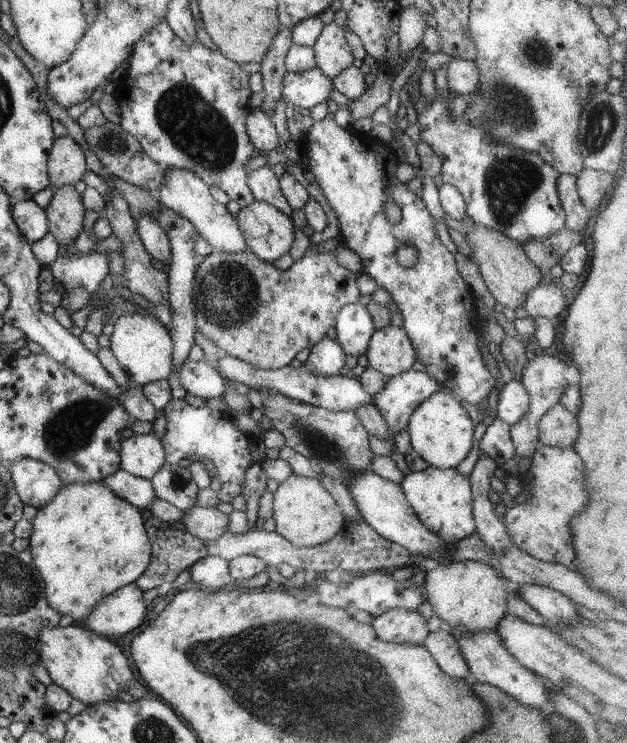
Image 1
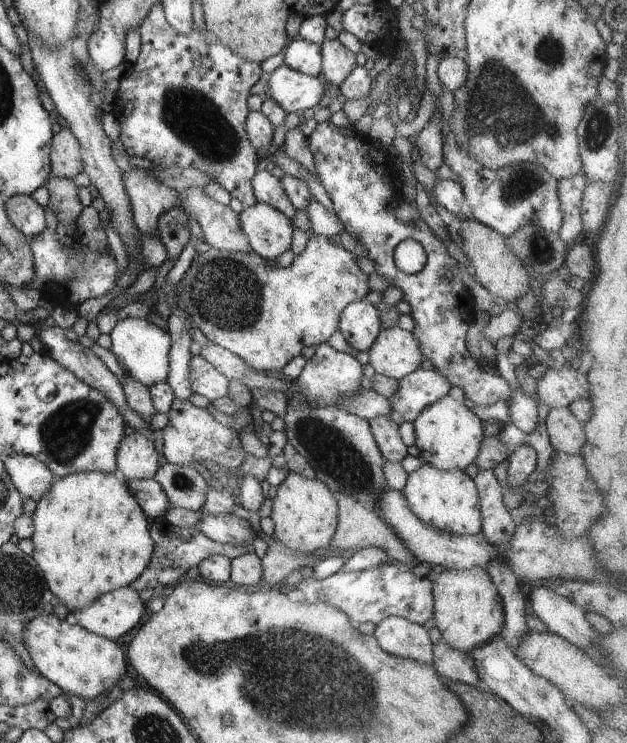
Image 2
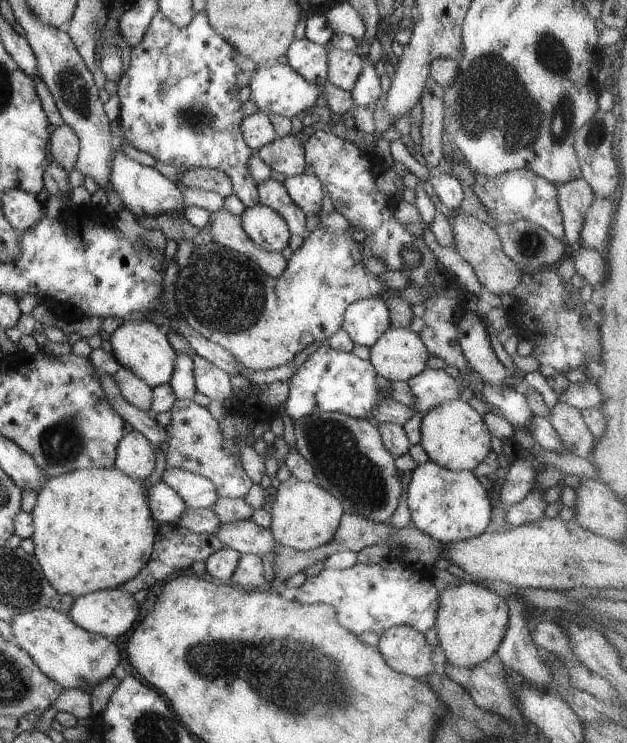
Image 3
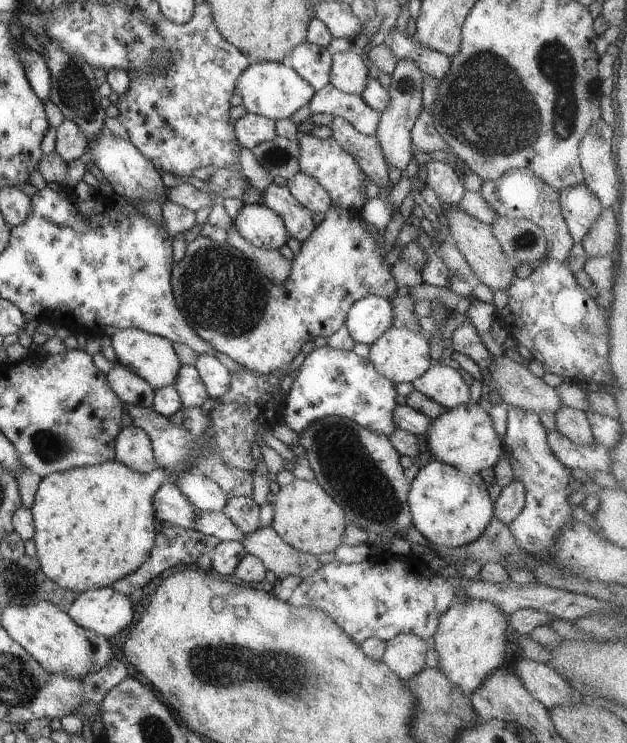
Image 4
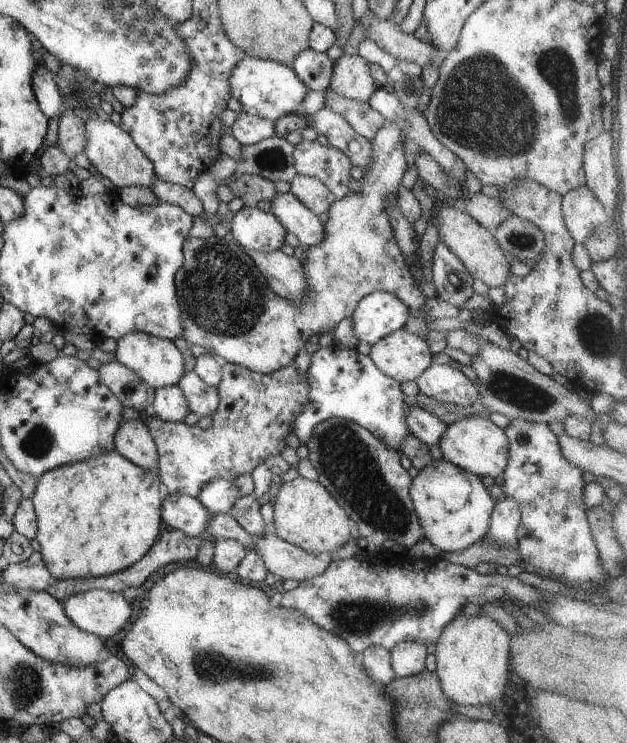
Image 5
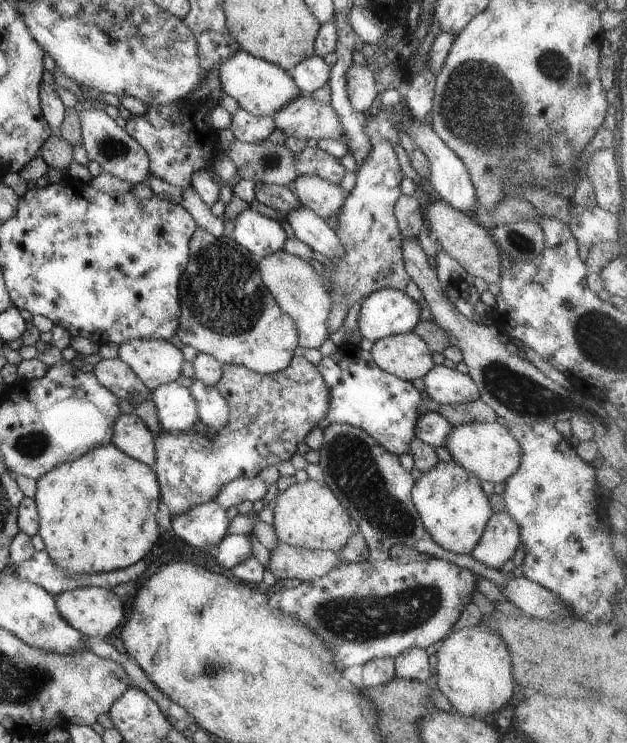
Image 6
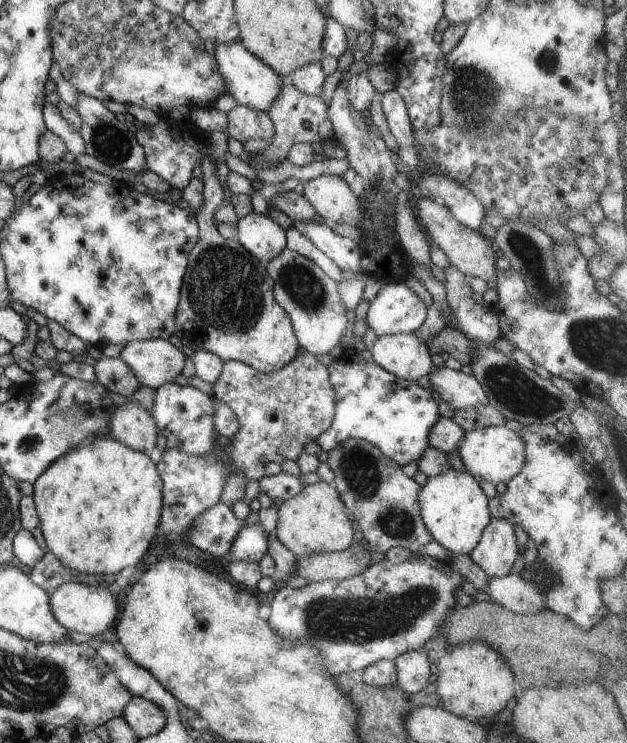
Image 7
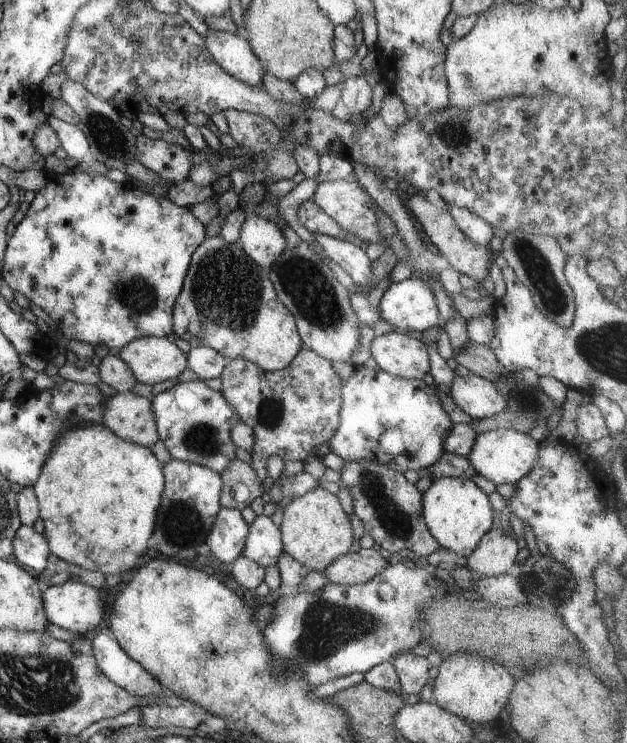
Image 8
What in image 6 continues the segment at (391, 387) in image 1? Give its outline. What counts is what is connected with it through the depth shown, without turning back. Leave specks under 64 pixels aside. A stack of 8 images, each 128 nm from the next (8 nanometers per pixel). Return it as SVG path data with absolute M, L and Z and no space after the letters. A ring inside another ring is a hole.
M434 365L422 378L425 391L438 404L464 404L479 399L479 390L469 374L445 365Z

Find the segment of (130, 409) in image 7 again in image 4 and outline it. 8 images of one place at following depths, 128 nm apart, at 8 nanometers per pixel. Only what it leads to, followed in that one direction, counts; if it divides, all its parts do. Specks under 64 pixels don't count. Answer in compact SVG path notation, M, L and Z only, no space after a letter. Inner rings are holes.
M121 427L114 444L116 462L140 474L148 474L157 467L152 441L141 428Z

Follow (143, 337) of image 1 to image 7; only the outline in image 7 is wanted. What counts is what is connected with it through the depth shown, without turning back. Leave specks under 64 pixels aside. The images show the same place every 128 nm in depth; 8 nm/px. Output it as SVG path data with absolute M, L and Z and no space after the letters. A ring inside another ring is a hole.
M168 339L128 342L119 357L132 369L141 386L152 389L173 383L181 374L187 358Z

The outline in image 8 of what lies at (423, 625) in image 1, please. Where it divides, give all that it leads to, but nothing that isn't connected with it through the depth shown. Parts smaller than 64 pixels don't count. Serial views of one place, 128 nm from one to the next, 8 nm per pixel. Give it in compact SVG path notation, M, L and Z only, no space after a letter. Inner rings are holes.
M408 651L400 654L392 662L398 673L404 695L419 694L420 690L430 683L428 672L430 672L431 664L426 657Z

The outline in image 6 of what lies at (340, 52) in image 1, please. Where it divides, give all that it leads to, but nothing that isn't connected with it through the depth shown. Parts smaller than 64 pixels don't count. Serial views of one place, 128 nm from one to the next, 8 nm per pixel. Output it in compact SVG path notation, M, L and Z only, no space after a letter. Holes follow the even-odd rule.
M352 64L346 74L346 90L352 108L364 113L377 107L380 93L376 90L374 70L368 65Z

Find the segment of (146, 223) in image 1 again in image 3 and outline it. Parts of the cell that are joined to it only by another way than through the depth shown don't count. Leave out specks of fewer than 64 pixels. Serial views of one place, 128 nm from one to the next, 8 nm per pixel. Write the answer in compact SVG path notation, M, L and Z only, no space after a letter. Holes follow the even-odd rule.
M114 151L112 154L110 182L122 199L124 208L128 209L136 218L181 212L185 208L184 194L174 179L164 177L154 167L142 165L134 159L130 159L125 153Z

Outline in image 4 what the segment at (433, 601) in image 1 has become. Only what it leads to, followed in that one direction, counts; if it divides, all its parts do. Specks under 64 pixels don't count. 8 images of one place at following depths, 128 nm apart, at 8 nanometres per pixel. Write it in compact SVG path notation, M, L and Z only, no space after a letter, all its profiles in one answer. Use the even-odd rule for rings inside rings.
M464 598L454 600L454 604L440 616L437 630L433 636L432 648L438 652L442 674L460 690L460 694L470 697L484 680L506 666L508 640L512 638L509 616L504 610L488 600Z

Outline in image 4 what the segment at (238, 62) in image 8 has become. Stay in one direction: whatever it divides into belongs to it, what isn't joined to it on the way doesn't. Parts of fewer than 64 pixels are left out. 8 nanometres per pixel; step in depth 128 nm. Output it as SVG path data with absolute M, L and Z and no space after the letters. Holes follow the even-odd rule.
M262 61L251 63L238 78L236 92L242 96L242 105L248 113L266 116L273 121L289 119L302 106L312 100L315 90L292 67L281 62Z

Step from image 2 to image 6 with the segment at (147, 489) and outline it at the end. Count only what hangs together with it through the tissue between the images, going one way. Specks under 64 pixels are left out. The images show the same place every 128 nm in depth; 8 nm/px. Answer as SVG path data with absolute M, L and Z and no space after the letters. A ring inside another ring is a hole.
M206 502L182 512L180 516L171 516L172 528L186 544L208 551L228 534L231 520L228 520L226 510L218 502Z

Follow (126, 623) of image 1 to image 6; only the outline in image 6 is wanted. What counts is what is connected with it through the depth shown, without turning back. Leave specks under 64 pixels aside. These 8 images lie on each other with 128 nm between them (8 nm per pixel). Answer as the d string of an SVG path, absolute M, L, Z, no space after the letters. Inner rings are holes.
M78 587L62 592L54 596L60 616L78 630L84 636L105 636L110 635L122 622L126 613L122 606L122 600L110 589L102 587Z

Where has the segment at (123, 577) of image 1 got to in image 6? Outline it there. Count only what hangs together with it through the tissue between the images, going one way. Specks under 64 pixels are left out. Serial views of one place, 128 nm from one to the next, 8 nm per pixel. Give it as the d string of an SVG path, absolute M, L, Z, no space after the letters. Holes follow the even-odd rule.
M110 443L108 446L97 446L94 450L84 454L84 456L67 464L56 466L50 472L43 474L37 480L37 490L33 499L36 501L39 514L38 534L40 534L44 542L46 554L62 570L67 570L74 574L98 574L124 569L147 558L152 554L153 547L160 542L160 527L156 523L156 512L158 512L158 506L160 506L161 502L161 490L158 479L154 472L152 472L151 466L146 466L146 464L126 456L126 453L116 448L115 444Z

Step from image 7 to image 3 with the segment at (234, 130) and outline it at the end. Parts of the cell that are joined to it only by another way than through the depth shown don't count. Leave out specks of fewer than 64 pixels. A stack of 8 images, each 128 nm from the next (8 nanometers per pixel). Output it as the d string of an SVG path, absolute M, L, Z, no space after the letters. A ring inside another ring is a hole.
M262 111L244 116L242 124L240 124L240 130L244 142L254 151L260 150L260 148L278 138L278 134L270 122L269 115Z

